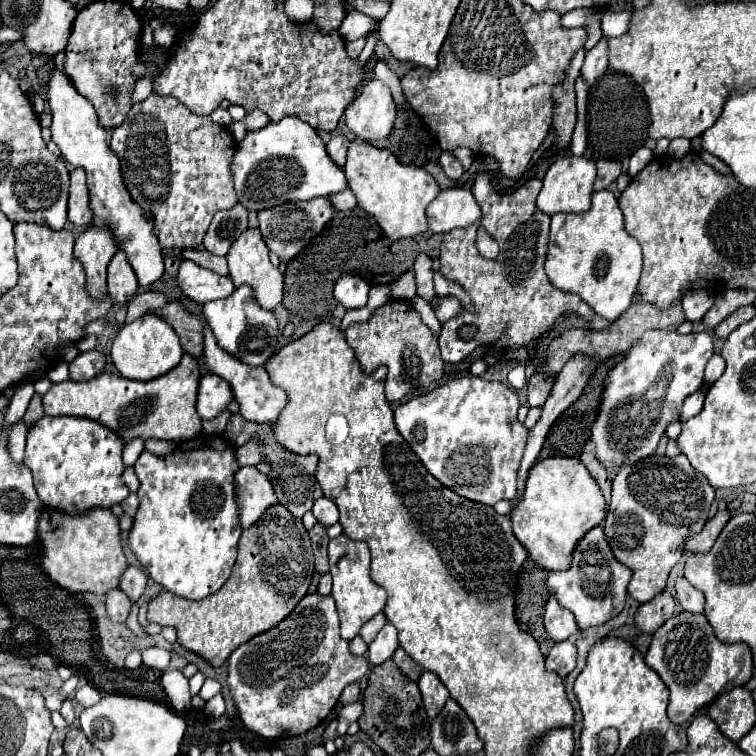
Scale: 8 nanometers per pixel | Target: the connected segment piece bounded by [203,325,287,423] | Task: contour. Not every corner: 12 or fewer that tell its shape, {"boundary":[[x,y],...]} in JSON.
{"boundary":[[205,325],[203,363],[231,385],[247,421],[275,423],[287,403],[265,367],[243,365]]}

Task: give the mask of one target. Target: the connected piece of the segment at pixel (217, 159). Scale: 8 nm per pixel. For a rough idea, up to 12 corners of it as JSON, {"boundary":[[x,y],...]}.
{"boundary":[[171,95],[113,131],[165,251],[237,203],[235,139]]}

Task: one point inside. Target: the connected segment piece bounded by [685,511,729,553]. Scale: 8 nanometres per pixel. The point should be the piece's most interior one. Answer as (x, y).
(698, 543)

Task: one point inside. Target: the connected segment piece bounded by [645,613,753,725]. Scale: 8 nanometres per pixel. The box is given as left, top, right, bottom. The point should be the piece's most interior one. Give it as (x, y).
(696, 666)

